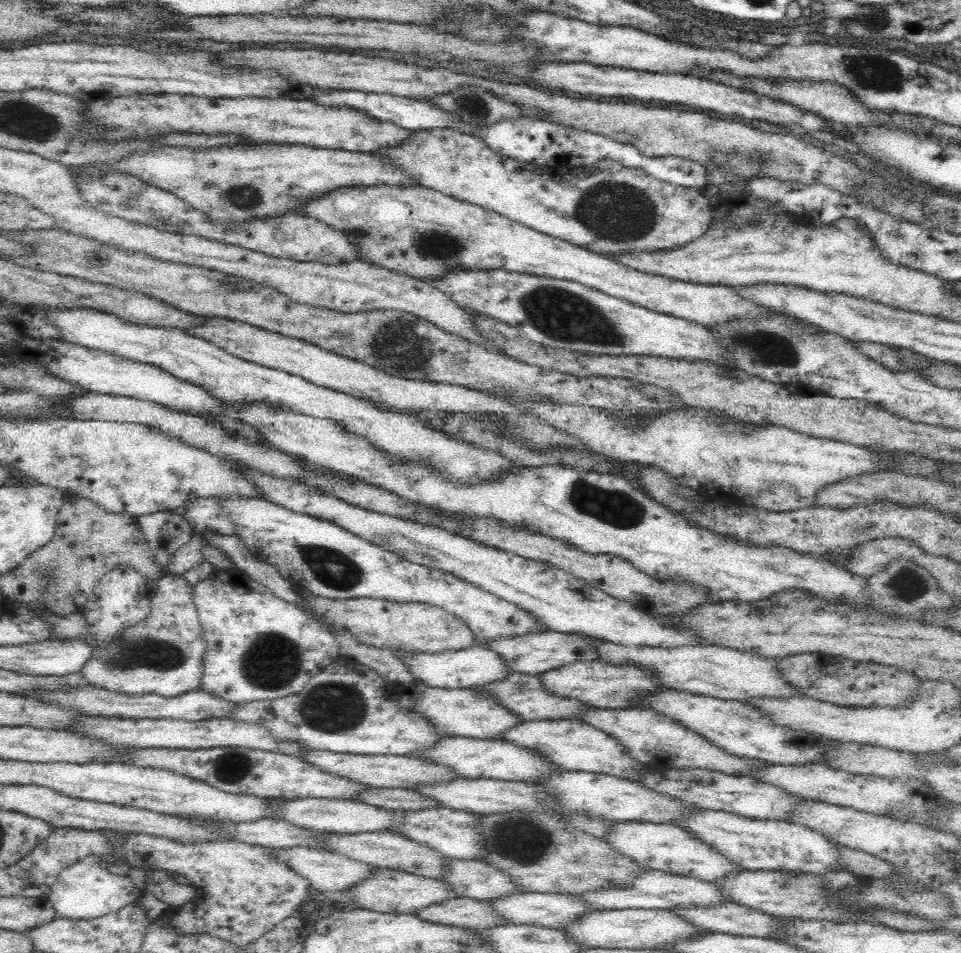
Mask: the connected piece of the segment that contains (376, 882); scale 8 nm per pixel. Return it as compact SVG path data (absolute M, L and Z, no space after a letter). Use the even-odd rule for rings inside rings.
M381 869L346 892L358 901L362 909L385 915L417 915L431 906L440 906L447 900L462 898L444 880L427 879L397 869Z

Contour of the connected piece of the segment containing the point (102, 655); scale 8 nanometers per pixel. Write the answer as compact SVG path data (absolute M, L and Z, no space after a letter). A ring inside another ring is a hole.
M168 572L156 580L157 587L151 598L150 614L138 624L127 628L115 641L95 650L95 655L81 668L81 673L93 687L128 695L156 693L173 698L201 688L203 658L207 649L198 611L192 600L193 586L182 576Z

